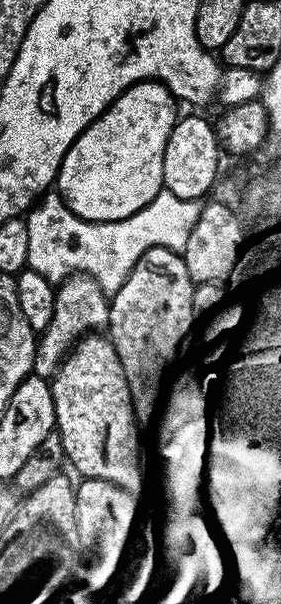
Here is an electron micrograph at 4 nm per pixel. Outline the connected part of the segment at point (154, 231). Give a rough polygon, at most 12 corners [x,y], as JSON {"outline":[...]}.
{"outline":[[50,191],[24,217],[26,264],[120,291],[152,247],[181,253],[201,200],[163,191],[86,221]]}

